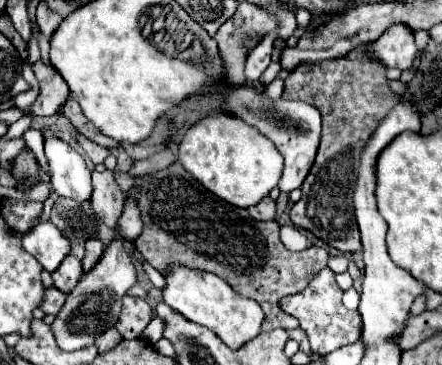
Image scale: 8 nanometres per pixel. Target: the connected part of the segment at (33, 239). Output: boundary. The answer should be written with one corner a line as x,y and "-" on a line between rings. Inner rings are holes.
45,221
23,233
23,249
31,253
43,265
43,269
51,273
69,255
69,241
55,225

